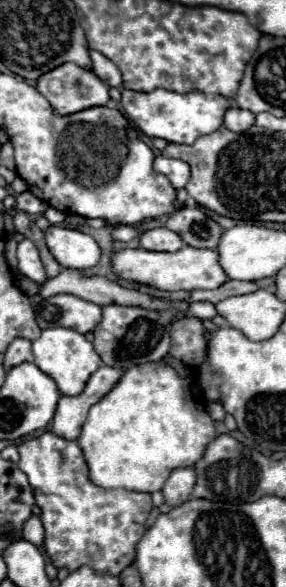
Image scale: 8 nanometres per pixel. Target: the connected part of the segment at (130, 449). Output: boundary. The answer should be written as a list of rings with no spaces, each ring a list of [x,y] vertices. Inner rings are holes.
[[[152,363],[130,367],[116,383],[116,389],[92,405],[78,445],[90,469],[90,481],[98,487],[154,493],[164,487],[174,469],[194,467],[214,437],[214,421],[206,413],[202,393],[194,395],[192,379],[182,379],[174,369],[168,369],[168,365]]]

